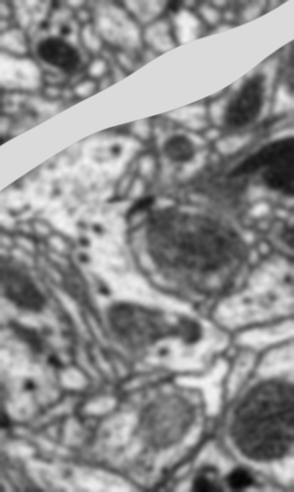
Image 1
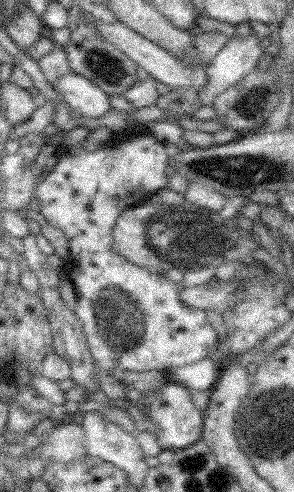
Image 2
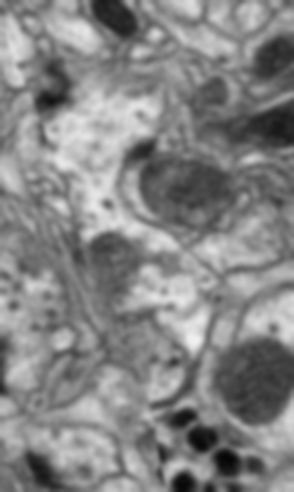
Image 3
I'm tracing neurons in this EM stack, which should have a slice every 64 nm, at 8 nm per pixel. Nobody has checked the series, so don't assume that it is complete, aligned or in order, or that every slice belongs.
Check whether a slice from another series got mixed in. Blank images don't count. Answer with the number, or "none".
none

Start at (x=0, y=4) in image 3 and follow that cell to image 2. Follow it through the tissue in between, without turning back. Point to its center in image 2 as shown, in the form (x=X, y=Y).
(x=18, y=105)

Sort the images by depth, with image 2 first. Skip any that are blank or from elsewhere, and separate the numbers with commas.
2, 3, 1

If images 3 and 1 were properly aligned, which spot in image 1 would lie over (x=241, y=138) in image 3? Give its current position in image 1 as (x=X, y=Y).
(x=244, y=191)

